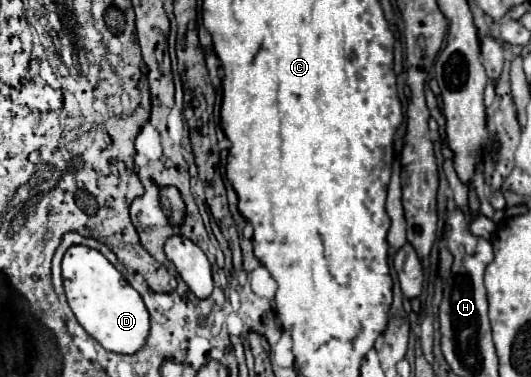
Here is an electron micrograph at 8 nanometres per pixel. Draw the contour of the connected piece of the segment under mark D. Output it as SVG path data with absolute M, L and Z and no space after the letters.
M73 245L63 257L63 285L71 311L79 325L97 339L107 351L133 355L149 335L149 313L141 295L127 283L127 279L95 249Z

